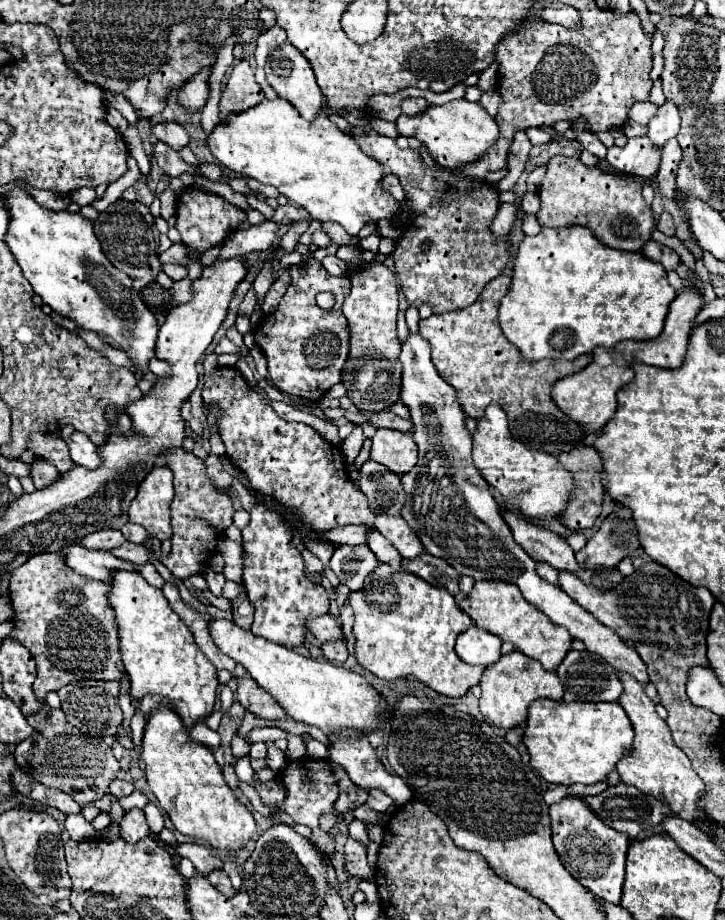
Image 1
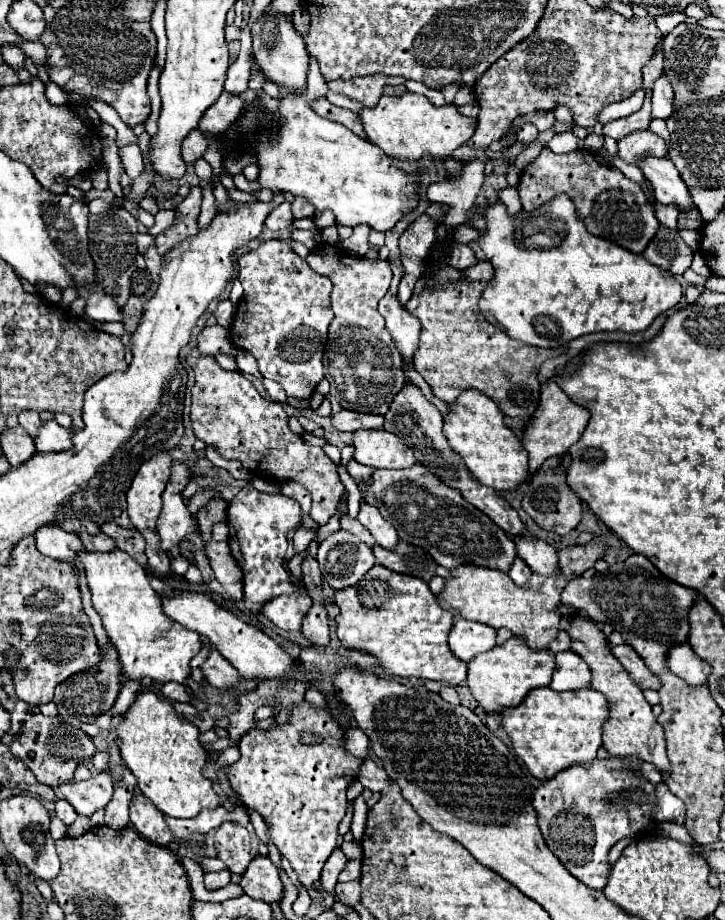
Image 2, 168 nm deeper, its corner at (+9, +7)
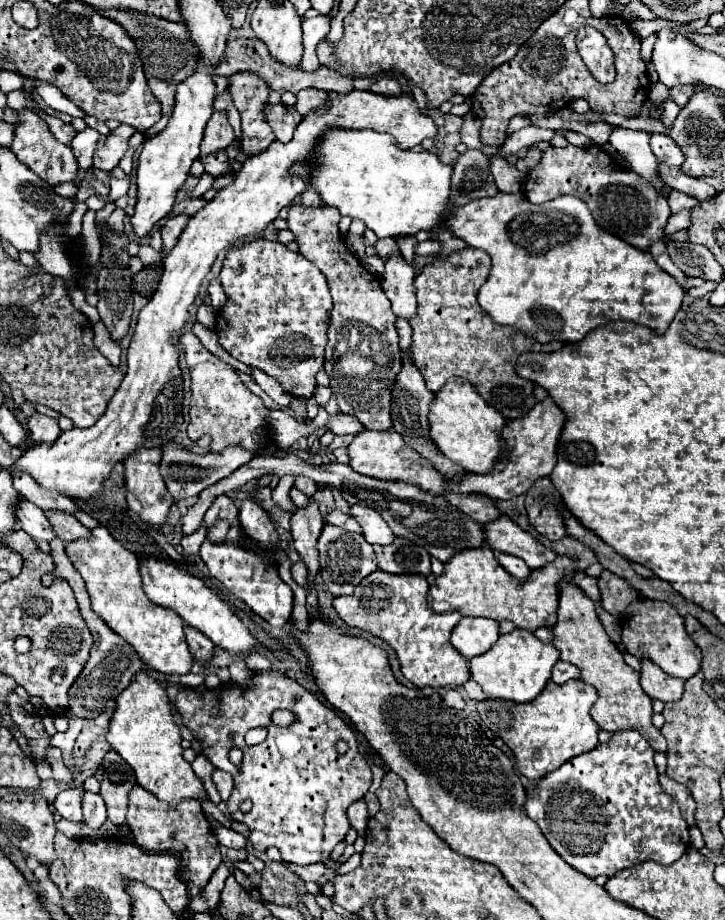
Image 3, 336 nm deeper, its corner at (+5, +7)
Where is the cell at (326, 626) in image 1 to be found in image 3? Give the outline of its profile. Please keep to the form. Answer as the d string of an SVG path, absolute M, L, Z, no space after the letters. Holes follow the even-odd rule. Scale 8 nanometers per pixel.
M204 541L200 547L202 561L210 569L210 575L216 577L232 595L236 595L240 601L244 601L256 615L260 615L264 621L268 621L272 627L284 627L290 621L294 595L292 589L280 579L278 567L274 561L244 549L238 543L212 543Z

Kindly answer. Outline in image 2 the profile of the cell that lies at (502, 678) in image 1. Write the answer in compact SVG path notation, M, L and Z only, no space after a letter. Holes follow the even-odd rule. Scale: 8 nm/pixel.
M512 637L504 645L480 653L468 663L468 687L472 697L484 707L486 713L494 713L500 707L516 707L536 687L548 687L554 669L554 655L550 651L534 651L518 637Z

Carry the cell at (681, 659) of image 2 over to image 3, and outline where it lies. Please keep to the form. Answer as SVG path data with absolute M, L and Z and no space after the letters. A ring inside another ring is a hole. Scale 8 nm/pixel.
M638 599L626 613L628 615L626 619L620 621L620 627L622 627L622 643L626 645L626 651L630 655L634 655L640 661L648 659L656 663L660 669L664 669L664 673L678 679L690 679L694 673L700 671L702 653L686 633L684 619L670 603L654 599Z

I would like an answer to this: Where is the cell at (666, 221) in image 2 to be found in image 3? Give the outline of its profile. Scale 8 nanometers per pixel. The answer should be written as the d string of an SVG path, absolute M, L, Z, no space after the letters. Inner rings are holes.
M672 191L672 193L668 195L668 203L670 203L672 213L678 213L678 211L682 211L682 209L692 209L692 207L696 207L700 201L694 201L694 197L690 197L690 195L686 195L686 193Z

